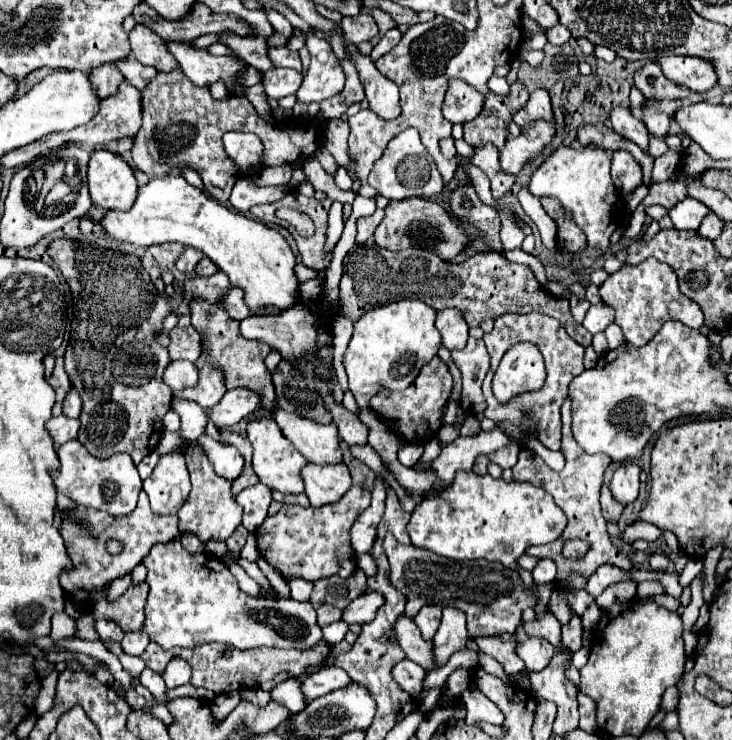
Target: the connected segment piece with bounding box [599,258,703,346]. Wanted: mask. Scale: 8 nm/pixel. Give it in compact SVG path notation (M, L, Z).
M647 258L637 266L623 266L603 282L599 294L601 300L615 310L615 324L623 330L625 342L633 346L645 346L667 320L677 320L695 330L703 326L701 308L679 292L673 268L655 258Z

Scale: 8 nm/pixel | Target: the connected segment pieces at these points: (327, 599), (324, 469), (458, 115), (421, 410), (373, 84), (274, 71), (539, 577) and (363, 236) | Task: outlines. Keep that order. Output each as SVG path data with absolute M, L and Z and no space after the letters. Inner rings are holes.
M355 570L355 574L347 580L333 576L333 578L321 578L313 582L313 592L309 596L309 602L313 608L319 608L321 604L333 604L337 608L345 608L353 598L361 596L367 588L367 576L361 570Z
M307 464L301 468L301 478L305 482L305 494L313 508L337 502L351 486L351 476L347 466L341 464Z
M451 80L443 102L443 116L453 124L465 124L481 112L483 100L485 96L481 96L481 92L477 92L473 86L461 80Z
M437 356L425 364L425 368L421 368L417 380L401 390L401 392L391 392L391 390L381 390L377 392L377 396L371 398L371 408L373 412L377 412L383 420L391 422L391 430L399 436L403 436L403 442L407 444L427 444L429 440L433 440L433 436L437 436L439 428L443 426L443 412L447 406L451 394L451 374L447 370L447 364L443 360L439 360Z
M347 44L351 60L359 70L361 84L365 88L365 98L369 110L373 110L383 120L393 120L401 114L399 108L399 88L391 80L387 80L373 64L369 56L361 56L353 44Z
M269 68L263 74L265 92L273 100L295 94L297 88L301 86L301 80L303 80L303 74L297 70L291 70L291 68Z
M539 560L531 574L533 574L533 582L535 584L553 582L555 580L555 562L553 560Z
M377 208L371 216L367 216L367 218L359 218L359 220L357 220L357 244L365 244L365 242L373 236L375 228L381 224L384 215L384 210Z

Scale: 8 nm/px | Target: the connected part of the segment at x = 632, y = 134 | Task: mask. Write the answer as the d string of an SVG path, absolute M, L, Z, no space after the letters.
M613 108L609 112L609 122L611 128L621 134L623 138L629 138L631 142L635 142L639 148L643 148L647 152L647 140L649 140L649 132L645 128L645 124L641 120L637 120L631 110L627 108Z

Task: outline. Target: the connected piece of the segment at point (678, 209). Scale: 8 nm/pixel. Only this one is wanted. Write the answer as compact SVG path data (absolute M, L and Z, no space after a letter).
M685 198L675 204L675 208L669 210L669 218L673 220L675 230L697 230L701 226L701 220L709 214L709 208L699 204L693 198Z

